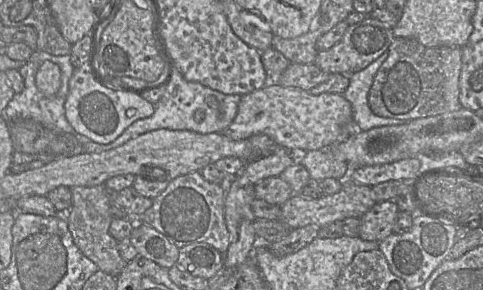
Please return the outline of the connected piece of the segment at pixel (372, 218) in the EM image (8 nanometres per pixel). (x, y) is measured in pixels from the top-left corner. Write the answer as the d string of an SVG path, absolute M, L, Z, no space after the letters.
M394 200L376 203L360 218L359 237L366 241L381 242L393 233L398 213Z

